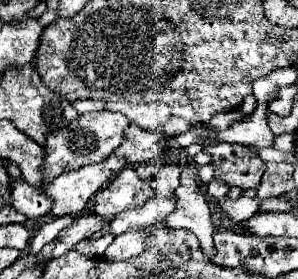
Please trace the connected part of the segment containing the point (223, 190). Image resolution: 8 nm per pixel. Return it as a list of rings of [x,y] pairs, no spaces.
[[[211,181],[211,183],[207,185],[207,191],[205,191],[205,195],[207,195],[209,199],[221,199],[221,197],[225,197],[225,195],[227,195],[227,191],[229,191],[229,187],[227,187],[225,183]]]

